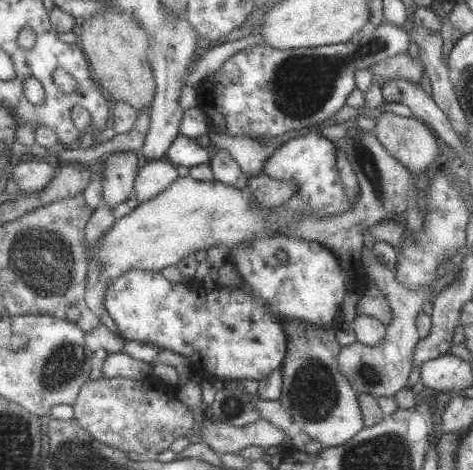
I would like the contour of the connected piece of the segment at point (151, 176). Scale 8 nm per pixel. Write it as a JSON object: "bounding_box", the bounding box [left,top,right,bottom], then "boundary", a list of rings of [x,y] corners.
{"bounding_box":[135,157,179,202],"boundary":[[[167,157],[148,160],[136,177],[135,195],[139,202],[148,201],[168,189],[179,177],[178,165]]]}

